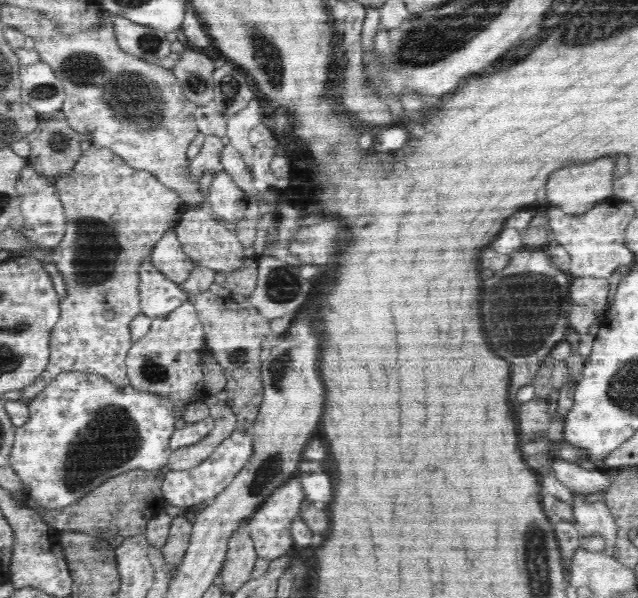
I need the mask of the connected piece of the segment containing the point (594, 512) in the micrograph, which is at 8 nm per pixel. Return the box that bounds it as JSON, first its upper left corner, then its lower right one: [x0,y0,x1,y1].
[572,495,618,557]

